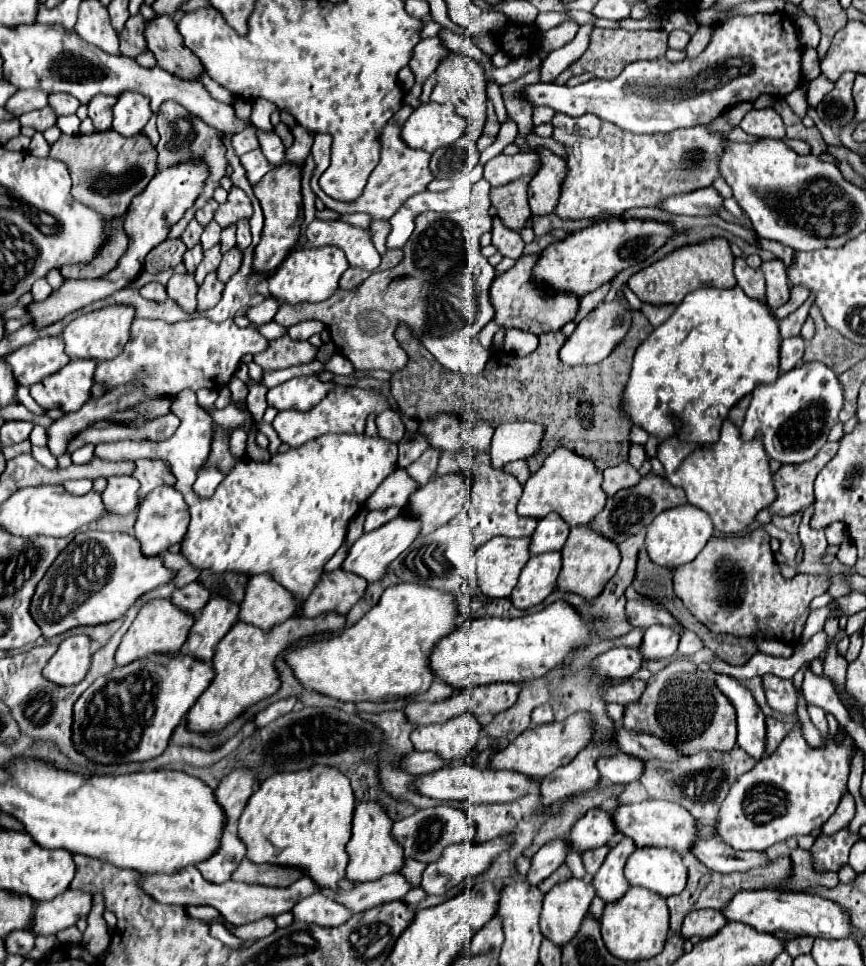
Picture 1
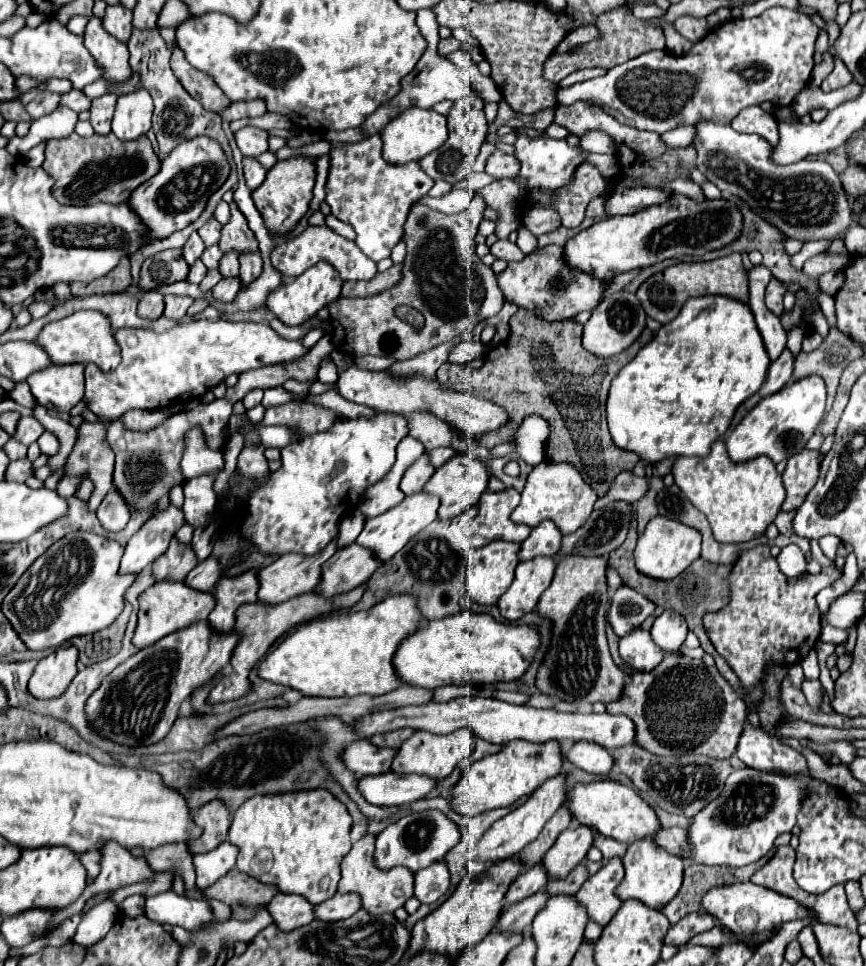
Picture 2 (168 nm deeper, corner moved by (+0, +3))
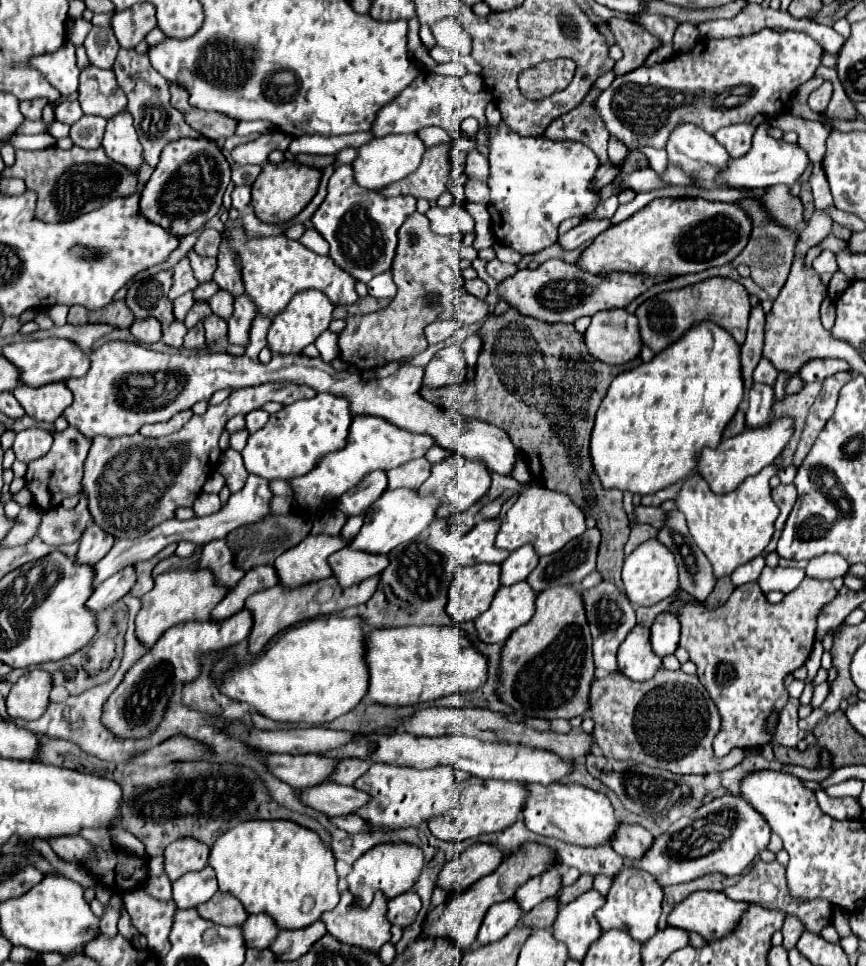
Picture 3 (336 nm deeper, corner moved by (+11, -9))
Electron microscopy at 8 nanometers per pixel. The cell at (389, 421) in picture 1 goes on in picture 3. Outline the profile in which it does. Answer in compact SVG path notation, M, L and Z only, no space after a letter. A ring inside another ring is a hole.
M264 409L250 411L250 413L246 415L246 429L248 429L250 433L256 433L260 427L264 427L264 425L266 425L268 417L270 417L270 413L268 413L268 411L264 411Z

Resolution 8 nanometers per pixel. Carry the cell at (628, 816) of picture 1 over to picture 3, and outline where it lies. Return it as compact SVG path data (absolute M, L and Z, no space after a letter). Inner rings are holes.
M528 783L528 789L530 795L524 803L522 817L530 831L584 847L612 843L612 835L616 835L616 825L620 825L620 821L616 819L610 799L602 791L592 791L578 783Z

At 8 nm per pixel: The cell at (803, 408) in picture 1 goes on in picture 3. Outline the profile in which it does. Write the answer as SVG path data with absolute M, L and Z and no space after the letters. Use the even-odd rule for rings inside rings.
M776 417L774 421L770 421L762 427L746 429L736 437L722 439L722 443L716 449L704 449L700 455L700 461L698 461L698 471L708 481L710 489L714 493L734 491L746 477L756 475L764 467L772 465L776 461L776 457L788 445L792 433L794 433L794 419L792 417Z

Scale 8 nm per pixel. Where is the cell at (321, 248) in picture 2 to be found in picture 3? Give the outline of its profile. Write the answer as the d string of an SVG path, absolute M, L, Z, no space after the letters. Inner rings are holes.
M228 231L226 235L230 237L230 247L240 255L246 293L252 297L262 315L278 315L290 303L290 299L304 289L320 289L334 305L350 305L358 299L354 289L356 279L352 279L352 275L346 271L340 271L330 257L310 251L300 241L292 241L284 235L248 239L244 231Z

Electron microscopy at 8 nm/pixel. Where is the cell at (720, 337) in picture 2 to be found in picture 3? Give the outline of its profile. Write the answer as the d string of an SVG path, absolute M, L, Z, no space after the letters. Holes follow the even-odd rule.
M712 321L694 323L676 343L630 371L614 377L606 397L600 403L592 431L592 463L604 487L618 487L632 493L656 493L670 483L682 481L696 467L704 447L718 447L722 431L738 411L744 399L744 381L740 371L740 345L728 331Z

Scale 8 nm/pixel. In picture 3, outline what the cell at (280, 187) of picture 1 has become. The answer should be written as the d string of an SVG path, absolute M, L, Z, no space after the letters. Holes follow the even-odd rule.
M296 161L264 163L262 173L252 185L252 207L256 217L270 225L288 223L310 203L310 199L316 195L318 183L320 183L320 171L314 167L306 167Z

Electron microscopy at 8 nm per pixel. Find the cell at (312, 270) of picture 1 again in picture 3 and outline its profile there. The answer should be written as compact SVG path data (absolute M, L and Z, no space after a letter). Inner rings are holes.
M302 291L292 297L288 307L272 319L268 329L268 347L274 353L300 353L306 345L314 343L316 337L328 329L332 321L332 303L322 291Z

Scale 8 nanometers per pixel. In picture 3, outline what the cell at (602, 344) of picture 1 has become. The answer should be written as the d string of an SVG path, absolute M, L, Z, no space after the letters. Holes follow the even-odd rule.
M608 309L592 315L584 341L588 353L606 365L632 361L642 347L638 319L626 309Z

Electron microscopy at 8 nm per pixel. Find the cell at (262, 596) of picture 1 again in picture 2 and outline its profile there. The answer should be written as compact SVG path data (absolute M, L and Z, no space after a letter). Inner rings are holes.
M337 537L323 551L319 551L317 555L299 555L299 553L285 553L285 555L281 555L275 563L271 563L269 567L259 571L259 583L261 583L259 593L257 593L259 601L275 605L275 603L281 603L281 601L287 601L287 599L295 597L295 595L303 595L303 593L313 591L319 585L323 563L335 551L337 551Z

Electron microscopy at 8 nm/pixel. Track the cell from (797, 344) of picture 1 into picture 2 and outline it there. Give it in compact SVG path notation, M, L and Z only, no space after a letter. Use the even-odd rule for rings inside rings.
M789 349L783 351L783 355L773 361L769 365L769 371L767 371L767 379L763 383L763 387L759 389L759 395L761 397L767 397L767 395L773 395L775 391L781 391L789 379L791 379L791 371L793 371L793 355L789 353Z

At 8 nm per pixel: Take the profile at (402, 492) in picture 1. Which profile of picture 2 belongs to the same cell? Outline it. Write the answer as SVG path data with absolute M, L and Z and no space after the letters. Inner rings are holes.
M421 455L403 475L401 479L401 491L405 495L411 495L415 491L423 491L423 485L429 481L429 477L435 473L435 467L429 461L429 455Z

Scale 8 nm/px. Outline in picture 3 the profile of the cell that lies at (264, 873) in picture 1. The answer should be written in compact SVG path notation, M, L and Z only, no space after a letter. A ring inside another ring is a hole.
M216 891L216 895L198 907L200 917L220 925L242 925L248 919L244 905L232 893Z

